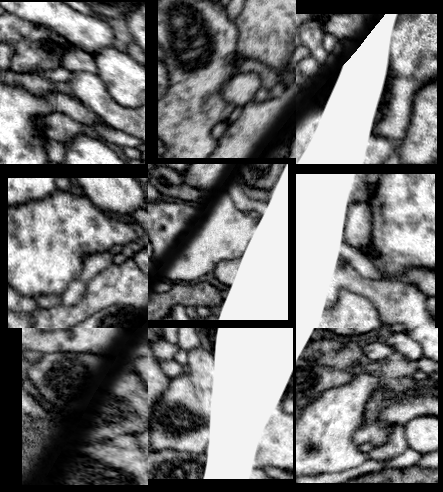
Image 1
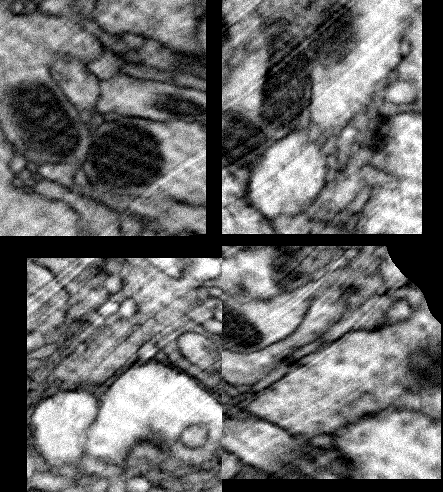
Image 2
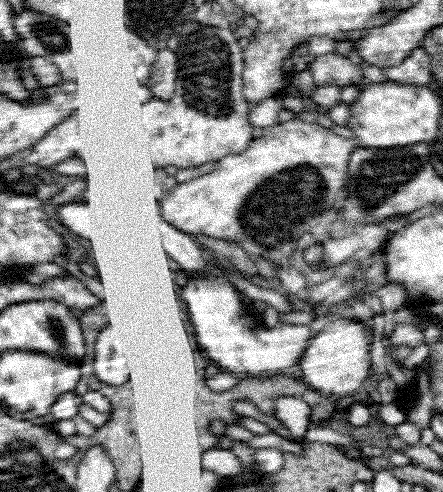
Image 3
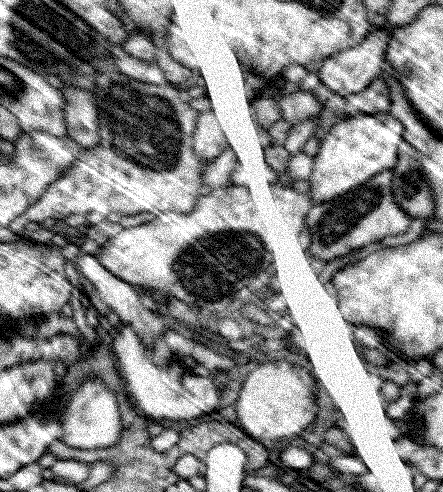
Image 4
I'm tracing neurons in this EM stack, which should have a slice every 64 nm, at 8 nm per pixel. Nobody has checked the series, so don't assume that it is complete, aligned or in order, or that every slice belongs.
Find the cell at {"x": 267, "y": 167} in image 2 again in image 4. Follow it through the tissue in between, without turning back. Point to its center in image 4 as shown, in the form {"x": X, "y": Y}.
{"x": 354, "y": 151}

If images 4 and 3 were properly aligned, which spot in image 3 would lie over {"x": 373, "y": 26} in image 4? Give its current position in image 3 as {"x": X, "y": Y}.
{"x": 410, "y": 8}

